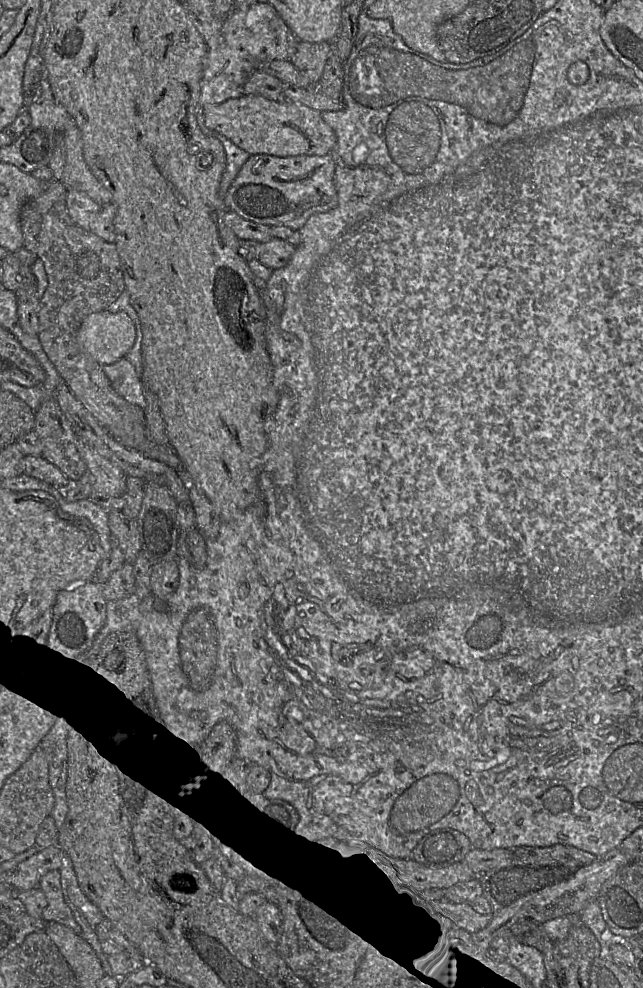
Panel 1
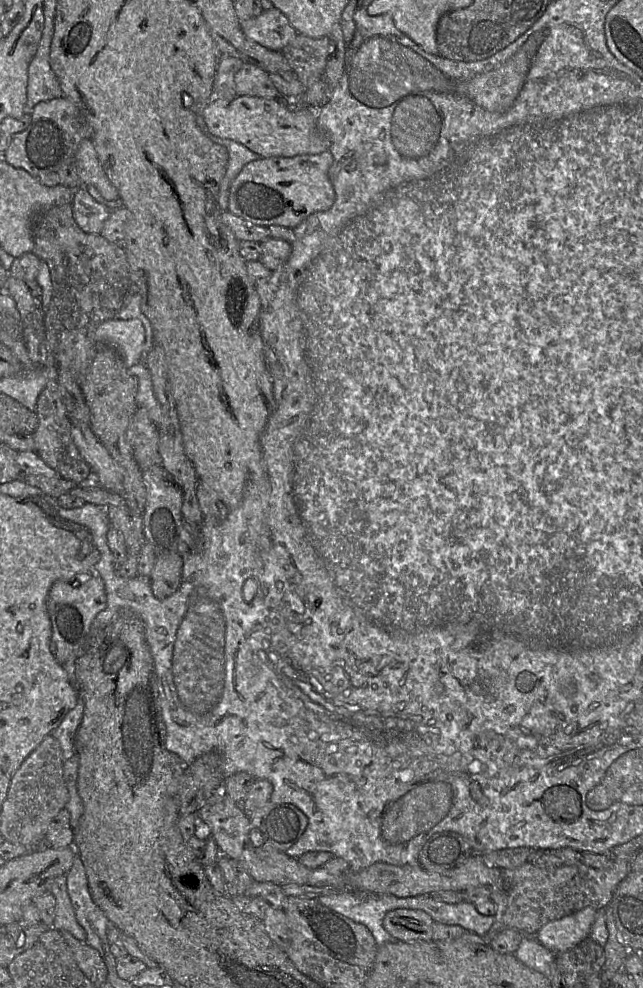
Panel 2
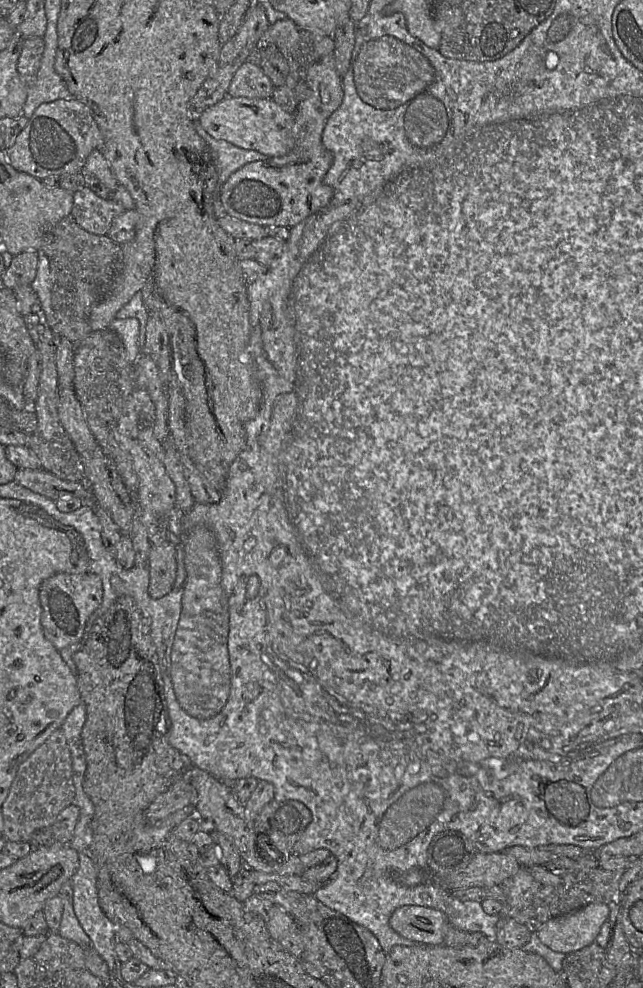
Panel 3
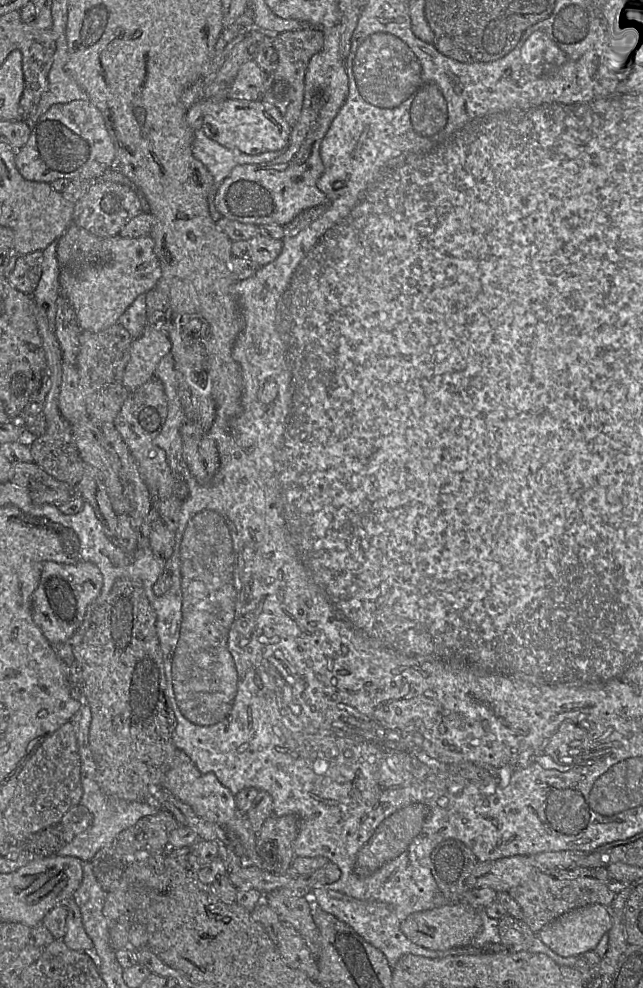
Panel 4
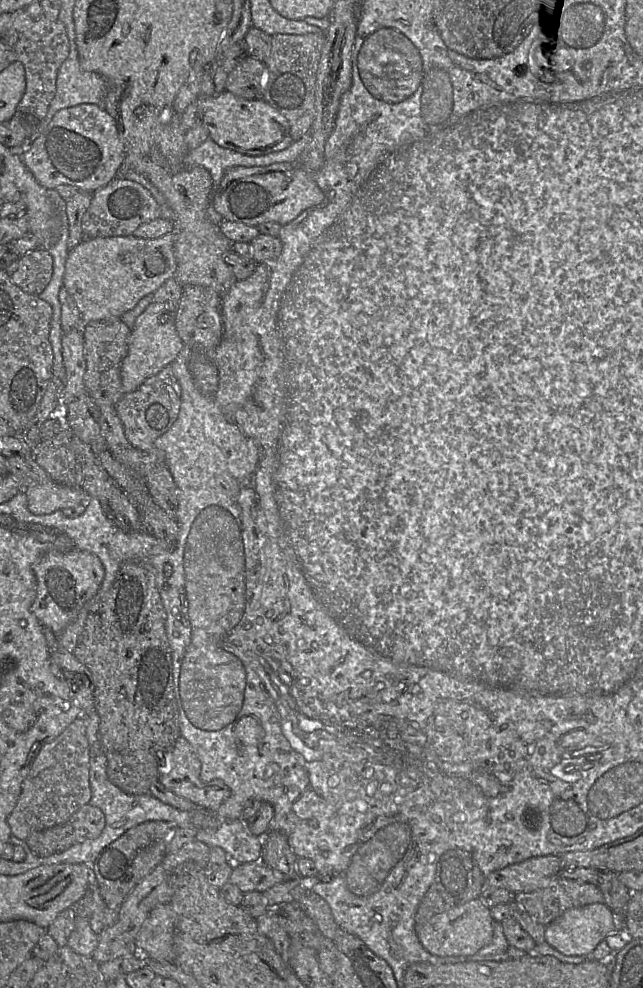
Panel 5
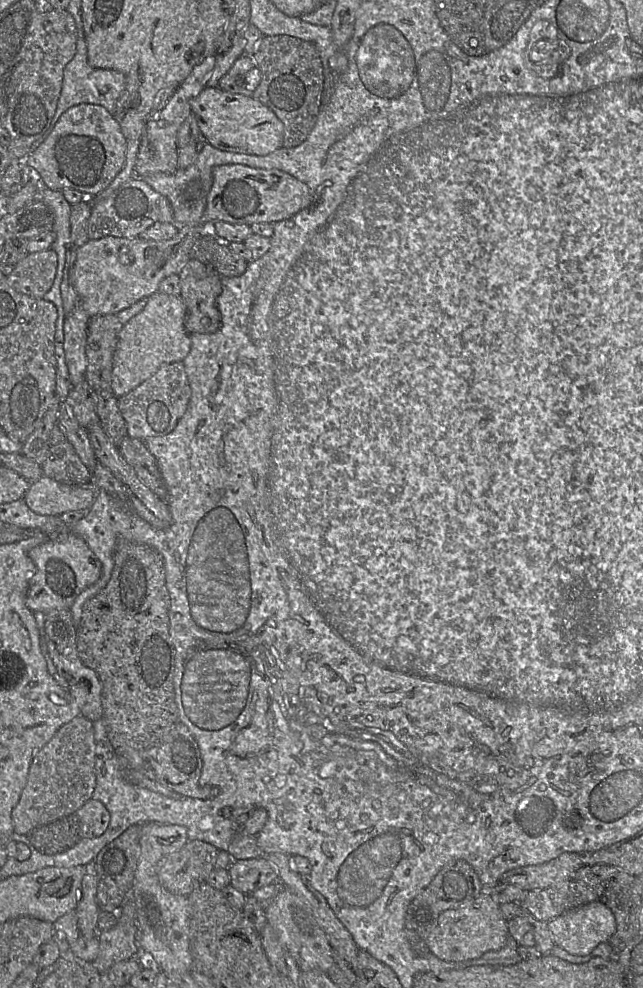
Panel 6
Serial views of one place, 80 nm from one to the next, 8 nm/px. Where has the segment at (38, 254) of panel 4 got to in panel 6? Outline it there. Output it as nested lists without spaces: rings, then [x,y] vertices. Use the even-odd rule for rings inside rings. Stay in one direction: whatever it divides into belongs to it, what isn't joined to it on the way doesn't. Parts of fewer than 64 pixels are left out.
[[[52,249],[28,253],[7,276],[8,283],[19,293],[43,299],[54,282],[57,262],[57,254]]]

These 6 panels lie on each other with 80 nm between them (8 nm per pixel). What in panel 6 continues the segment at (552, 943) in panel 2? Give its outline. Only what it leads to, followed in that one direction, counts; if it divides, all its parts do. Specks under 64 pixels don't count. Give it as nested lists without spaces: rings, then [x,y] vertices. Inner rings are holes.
[[[600,901],[568,910],[547,926],[555,945],[577,956],[589,955],[599,944],[609,942],[616,931],[612,911]]]

